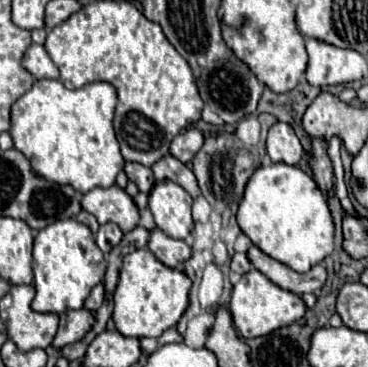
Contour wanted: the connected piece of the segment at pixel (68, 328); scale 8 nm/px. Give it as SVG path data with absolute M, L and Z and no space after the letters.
M77 309L77 311L67 311L61 313L61 323L59 323L59 331L53 339L53 347L59 351L69 343L79 341L93 325L93 315L87 309Z

